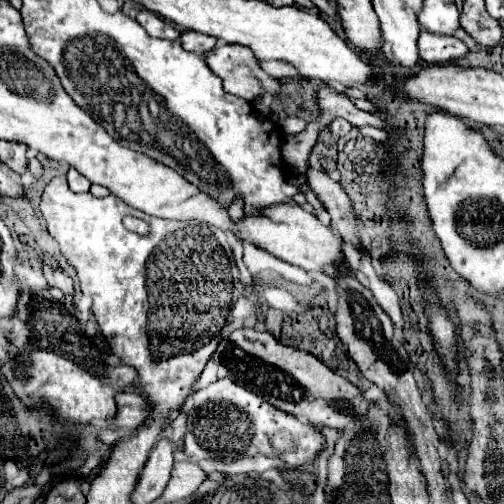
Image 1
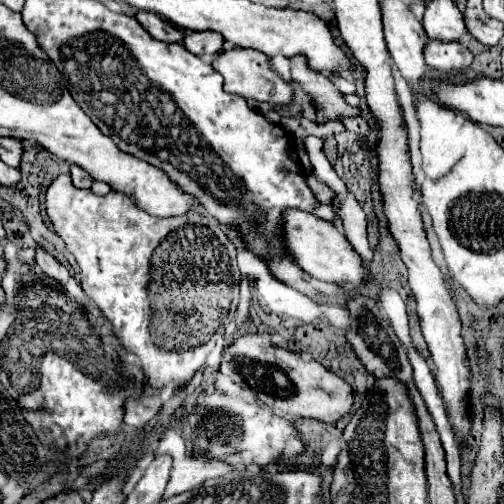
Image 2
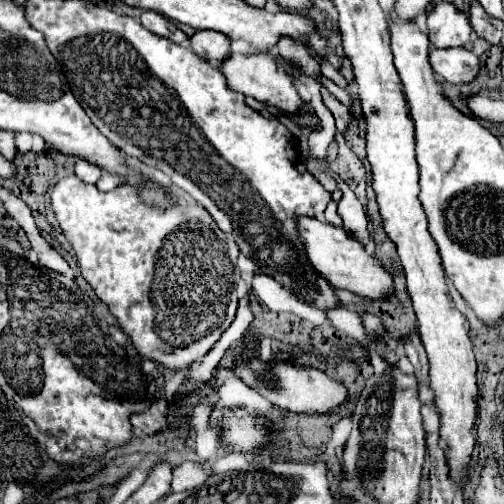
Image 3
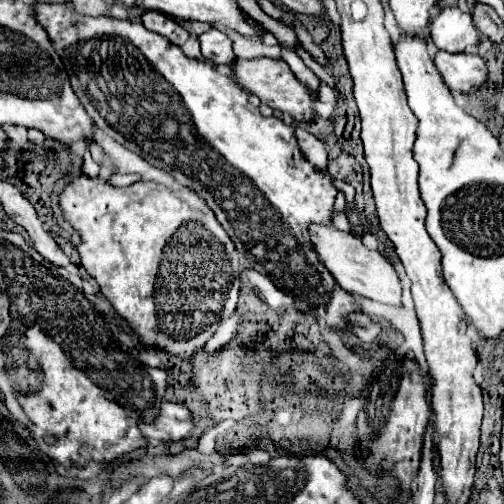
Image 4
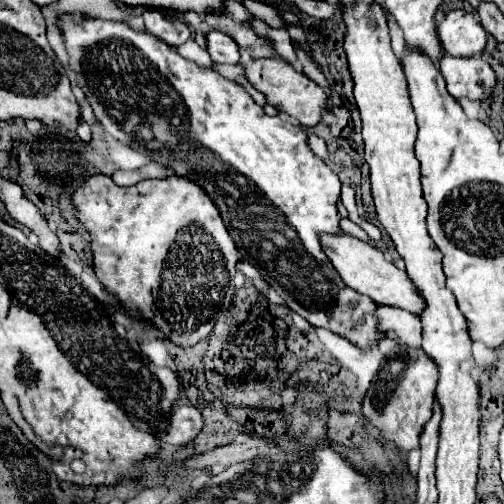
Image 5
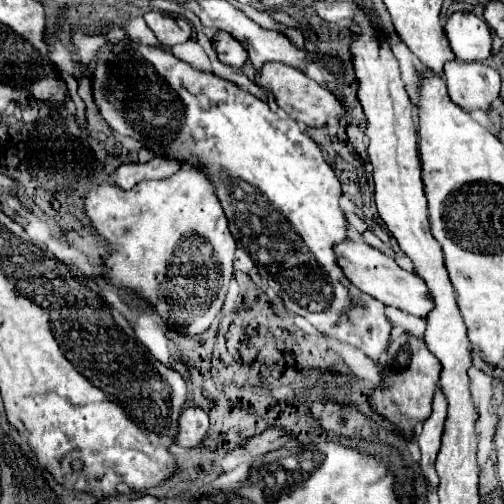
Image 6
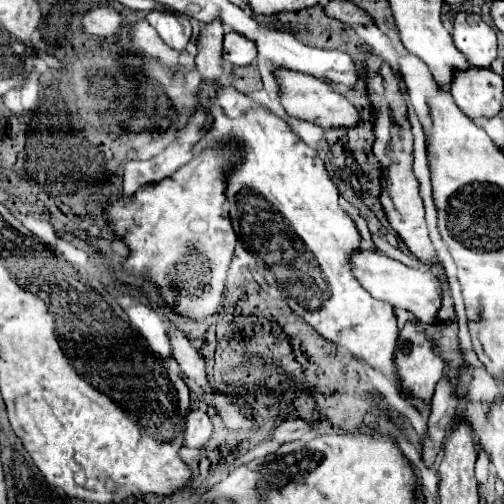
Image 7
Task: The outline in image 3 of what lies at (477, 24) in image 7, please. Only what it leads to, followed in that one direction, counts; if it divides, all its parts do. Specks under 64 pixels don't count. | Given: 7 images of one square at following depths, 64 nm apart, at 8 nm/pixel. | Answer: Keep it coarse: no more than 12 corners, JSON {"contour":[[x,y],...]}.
{"contour":[[452,2],[428,12],[428,38],[436,48],[464,46],[472,28]]}

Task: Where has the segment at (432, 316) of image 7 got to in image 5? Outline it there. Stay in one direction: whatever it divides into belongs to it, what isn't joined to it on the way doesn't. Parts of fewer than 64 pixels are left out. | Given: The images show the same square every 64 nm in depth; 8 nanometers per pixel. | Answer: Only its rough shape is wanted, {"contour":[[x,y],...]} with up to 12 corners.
{"contour":[[344,232],[320,244],[344,284],[418,314],[416,288],[378,248]]}

